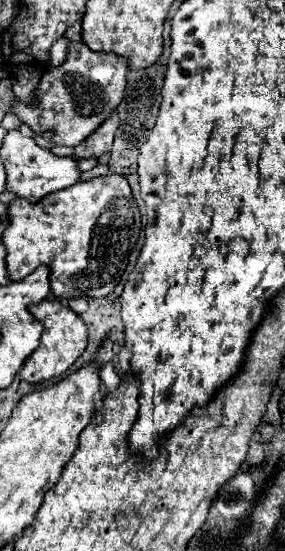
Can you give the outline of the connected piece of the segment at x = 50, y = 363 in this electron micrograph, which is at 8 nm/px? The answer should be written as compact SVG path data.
M47 298L47 300L41 300L39 304L33 304L29 306L29 312L41 320L41 324L45 326L43 330L43 336L41 336L41 344L39 348L29 356L27 364L21 368L21 378L25 382L31 382L31 384L39 384L39 382L45 382L53 376L61 376L65 374L73 364L75 360L83 354L83 350L87 348L87 326L85 322L79 318L79 314L75 314L71 308L63 306L59 300L55 298Z

